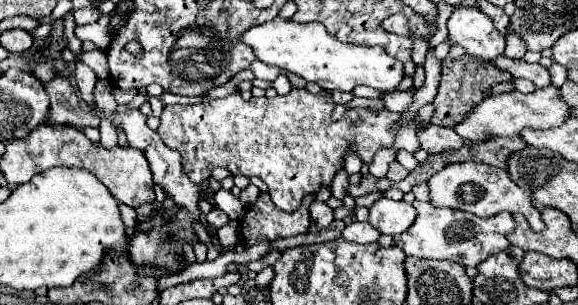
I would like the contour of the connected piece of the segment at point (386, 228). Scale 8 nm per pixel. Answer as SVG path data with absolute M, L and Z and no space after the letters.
M382 197L370 207L368 221L384 235L398 235L416 221L416 215L418 215L416 209L412 209L412 205L406 203L404 199L394 201Z

